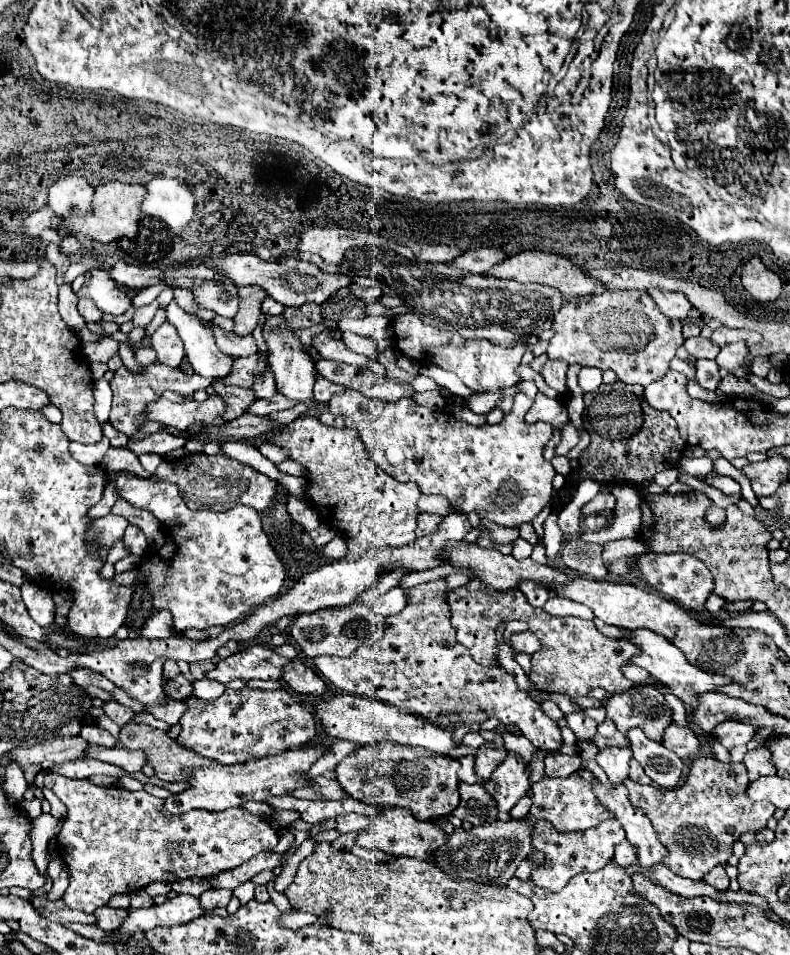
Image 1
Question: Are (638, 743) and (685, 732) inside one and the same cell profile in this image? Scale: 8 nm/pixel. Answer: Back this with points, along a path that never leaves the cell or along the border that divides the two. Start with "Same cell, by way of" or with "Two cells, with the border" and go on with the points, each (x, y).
Two cells, with the border (661, 742), (661, 745), (664, 745), (667, 749), (669, 749), (670, 752), (675, 753), (675, 755), (677, 755), (679, 759), (682, 759), (687, 764)

